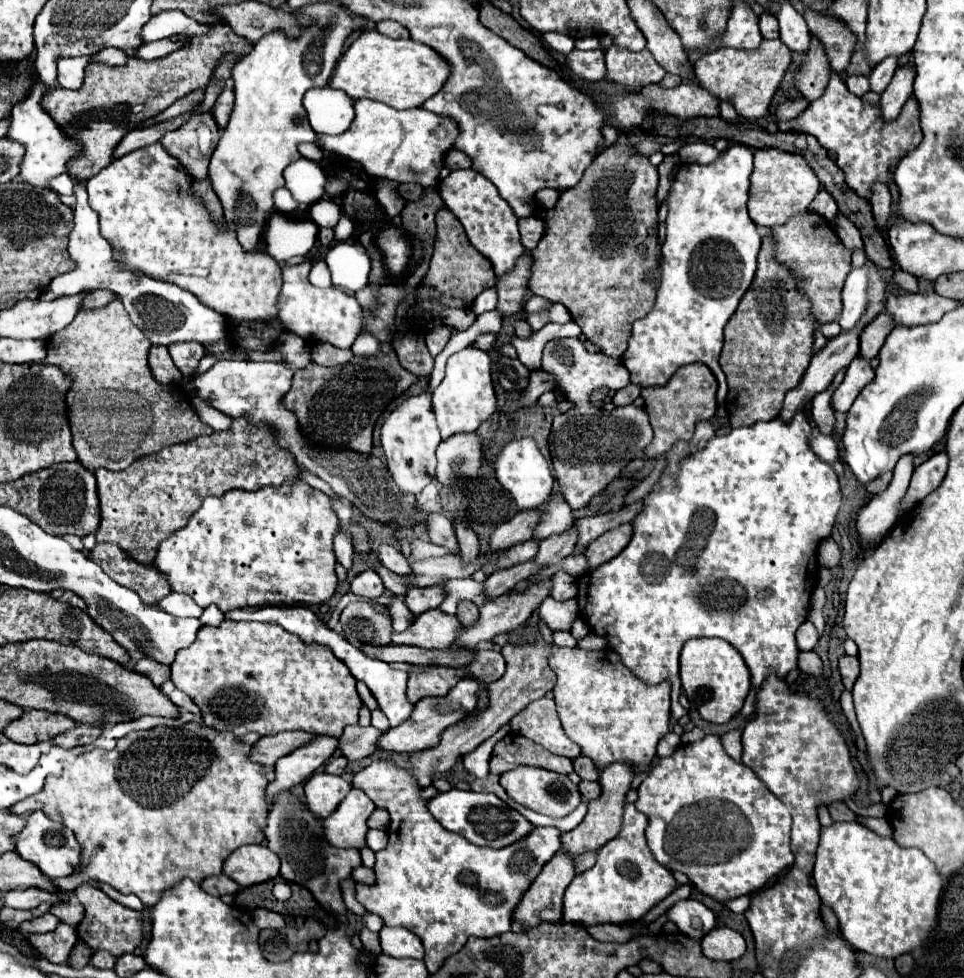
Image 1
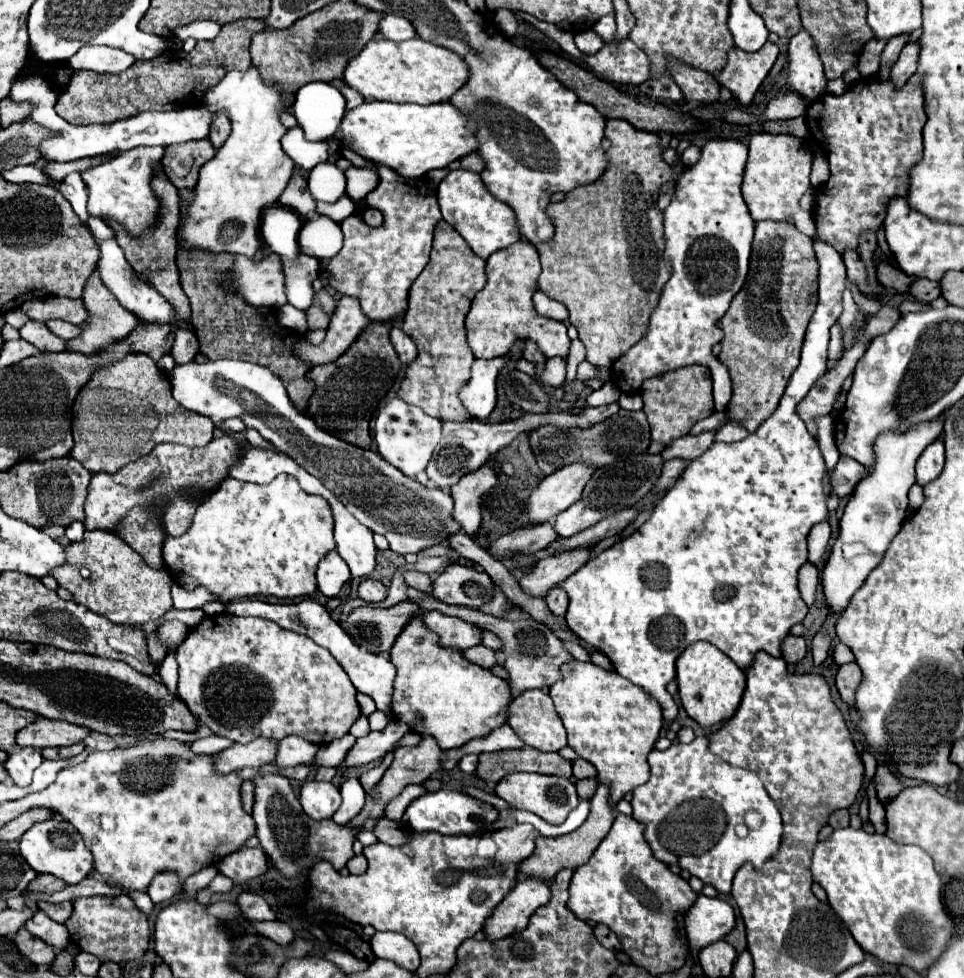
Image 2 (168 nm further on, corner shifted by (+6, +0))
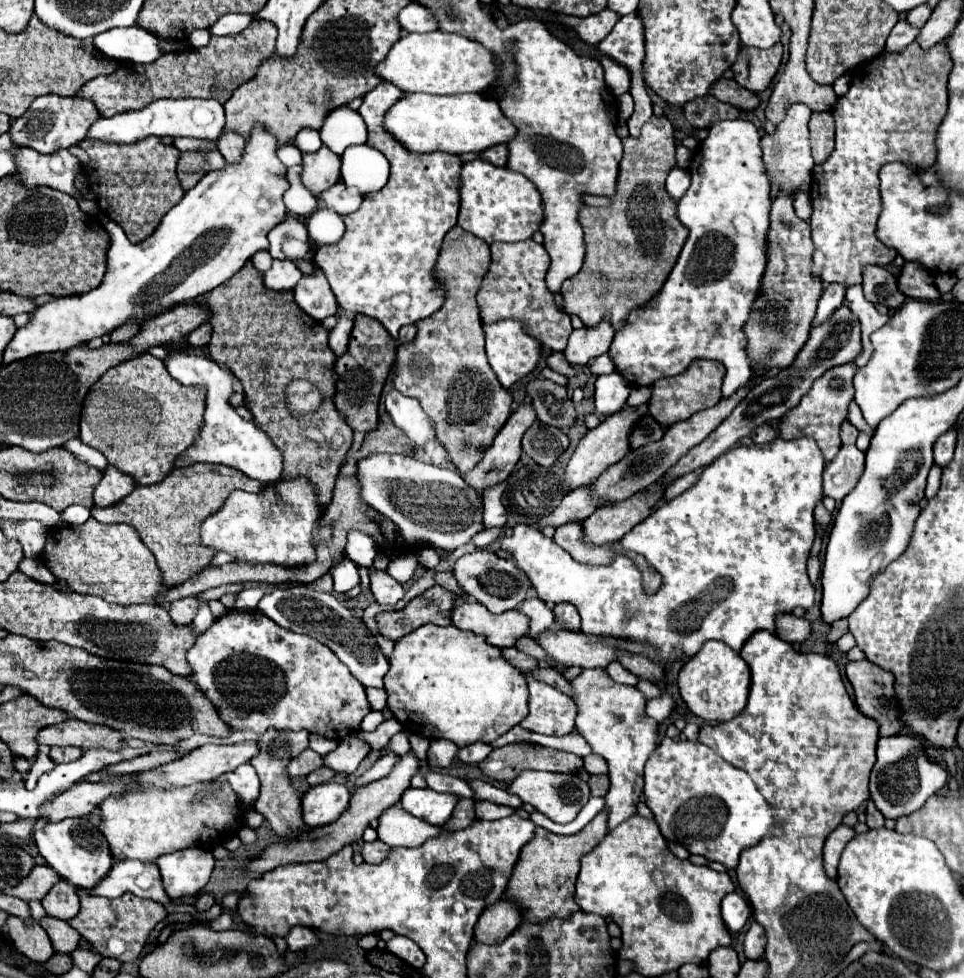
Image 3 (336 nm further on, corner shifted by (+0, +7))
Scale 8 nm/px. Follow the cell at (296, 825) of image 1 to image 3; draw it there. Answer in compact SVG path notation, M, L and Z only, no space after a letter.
M266 731L260 739L260 753L258 757L254 757L250 763L256 769L258 777L260 777L260 795L256 801L256 811L262 813L266 817L266 821L270 823L272 831L278 837L298 837L304 831L310 831L310 827L304 823L302 819L302 807L300 807L300 795L296 793L292 779L286 771L290 759L294 759L294 755L298 755L298 751L304 751L308 747L308 731L300 731L300 733L292 733L292 731Z

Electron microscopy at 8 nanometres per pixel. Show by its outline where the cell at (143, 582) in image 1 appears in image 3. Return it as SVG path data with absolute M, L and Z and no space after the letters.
M90 517L78 527L50 529L50 543L46 543L40 561L50 567L56 579L66 579L72 591L98 595L108 603L158 603L158 597L170 591L162 583L162 571L154 555L130 525L104 525Z

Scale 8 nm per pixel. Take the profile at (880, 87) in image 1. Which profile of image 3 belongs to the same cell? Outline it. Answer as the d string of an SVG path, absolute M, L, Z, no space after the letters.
M922 5L922 7L918 7L914 13L908 13L908 17L906 17L906 21L908 21L908 25L912 25L912 27L924 27L924 23L928 21L928 17L930 17L930 7L928 5Z

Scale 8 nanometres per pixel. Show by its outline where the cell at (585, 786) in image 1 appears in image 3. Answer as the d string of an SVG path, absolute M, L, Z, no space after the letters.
M592 775L592 777L588 779L588 785L590 785L592 795L596 795L596 797L604 797L604 795L608 793L608 785L610 785L610 781L608 781L608 775Z

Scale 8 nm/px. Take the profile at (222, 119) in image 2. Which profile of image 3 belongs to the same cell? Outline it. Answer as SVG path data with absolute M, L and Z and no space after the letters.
M224 131L218 137L218 151L224 155L226 163L234 163L234 159L238 159L238 155L242 153L244 145L246 145L246 139L234 131Z

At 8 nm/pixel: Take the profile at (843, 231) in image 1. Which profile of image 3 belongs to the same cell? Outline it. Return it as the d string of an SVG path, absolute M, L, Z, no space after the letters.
M878 265L864 267L862 287L864 287L864 295L868 301L882 303L890 309L896 309L906 301L906 297L898 291L896 277L888 269L878 267Z

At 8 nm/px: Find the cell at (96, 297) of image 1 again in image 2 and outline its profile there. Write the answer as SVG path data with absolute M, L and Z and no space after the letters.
M32 298L28 302L24 302L20 306L20 310L30 318L30 320L52 320L52 318L60 318L66 320L70 324L84 324L88 318L88 312L84 308L82 300L72 300L72 298Z

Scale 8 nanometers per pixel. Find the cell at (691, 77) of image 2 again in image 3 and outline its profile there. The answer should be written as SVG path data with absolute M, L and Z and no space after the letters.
M720 77L716 83L712 83L710 95L714 95L718 101L730 103L730 105L734 105L738 109L754 109L760 103L754 93L740 87L736 81L724 79L724 77Z

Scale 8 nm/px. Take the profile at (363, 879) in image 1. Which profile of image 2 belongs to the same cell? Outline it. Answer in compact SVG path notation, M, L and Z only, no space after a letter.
M360 854L360 856L354 856L346 866L348 866L350 874L364 874L368 868L368 862L366 862L366 856Z

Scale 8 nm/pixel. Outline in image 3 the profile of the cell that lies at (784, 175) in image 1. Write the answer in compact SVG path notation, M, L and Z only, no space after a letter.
M794 103L784 121L776 125L774 133L766 133L760 141L762 145L762 159L766 167L766 175L770 181L770 187L774 193L786 193L792 195L794 191L800 191L806 183L812 179L812 169L814 169L814 159L812 159L812 147L810 147L810 135L808 135L808 119L812 111L810 107L802 103Z

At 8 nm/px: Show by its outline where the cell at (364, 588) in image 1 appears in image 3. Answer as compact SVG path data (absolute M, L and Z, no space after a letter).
M388 571L370 573L370 589L374 599L386 605L394 605L404 597L404 587L394 577L390 577Z

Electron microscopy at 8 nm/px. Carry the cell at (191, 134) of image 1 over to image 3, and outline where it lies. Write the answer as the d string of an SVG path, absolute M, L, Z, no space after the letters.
M216 149L206 151L206 153L184 151L184 153L180 153L180 159L178 159L178 179L180 179L182 187L188 191L206 175L206 171L212 171L212 169L218 169L224 165L226 165L226 161Z

